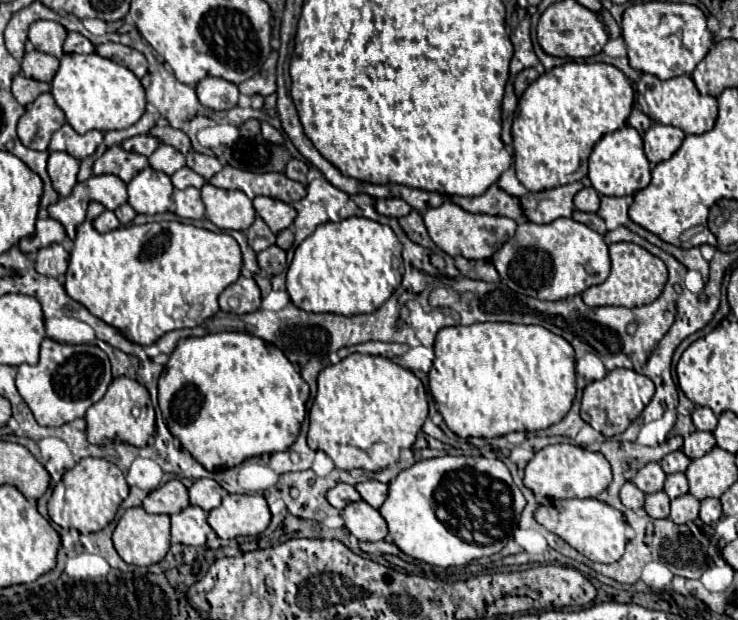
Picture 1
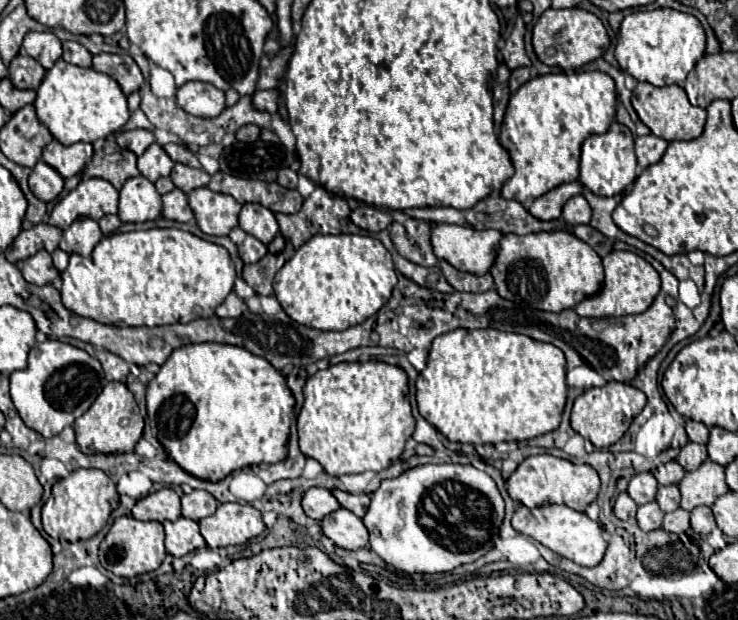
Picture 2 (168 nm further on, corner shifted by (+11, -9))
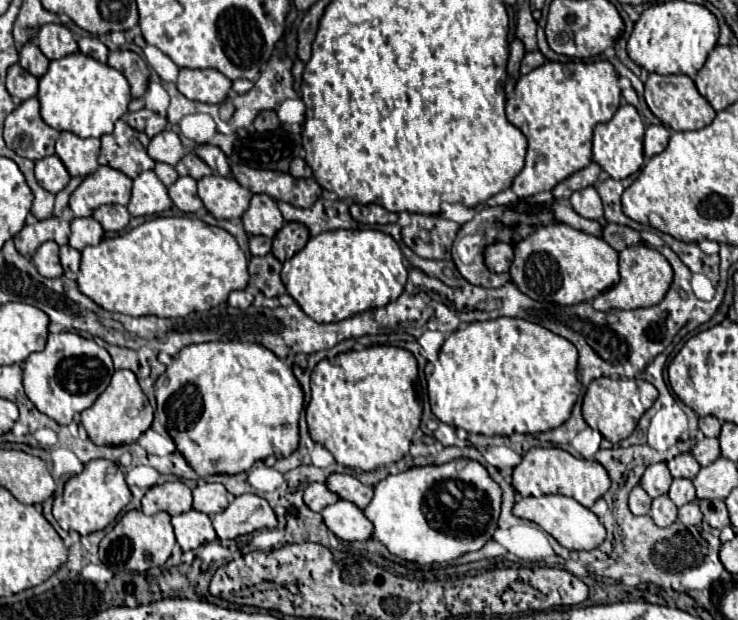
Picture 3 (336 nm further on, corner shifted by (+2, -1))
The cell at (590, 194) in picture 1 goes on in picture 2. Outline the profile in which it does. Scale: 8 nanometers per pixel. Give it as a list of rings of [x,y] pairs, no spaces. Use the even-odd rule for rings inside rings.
[[[579,194],[579,196],[573,196],[571,200],[565,202],[561,218],[563,218],[567,224],[571,224],[571,226],[589,224],[589,220],[591,220],[591,206],[587,204],[587,200],[585,200],[581,194]]]

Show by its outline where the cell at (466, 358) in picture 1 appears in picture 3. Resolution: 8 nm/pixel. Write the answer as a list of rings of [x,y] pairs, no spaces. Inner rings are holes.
[[[496,318],[496,320],[486,320],[486,322],[472,322],[466,328],[458,328],[456,332],[452,332],[446,342],[440,348],[440,356],[436,362],[430,362],[426,366],[426,382],[428,382],[428,398],[430,398],[430,406],[432,412],[438,420],[454,426],[454,428],[464,428],[470,434],[484,434],[484,436],[510,436],[514,432],[520,434],[536,434],[536,432],[546,432],[552,428],[558,428],[560,424],[564,424],[570,418],[572,406],[580,396],[580,382],[576,376],[576,362],[578,362],[578,350],[572,342],[568,342],[566,338],[546,330],[540,324],[528,322],[528,320],[520,320],[520,318]]]

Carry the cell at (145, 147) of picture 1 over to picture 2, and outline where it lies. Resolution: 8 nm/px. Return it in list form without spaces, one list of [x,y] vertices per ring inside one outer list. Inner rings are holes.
[[[137,128],[137,130],[125,130],[125,132],[117,134],[115,140],[117,140],[117,144],[119,144],[121,148],[129,148],[129,150],[133,150],[137,156],[141,156],[141,154],[155,142],[155,136],[153,136],[153,132],[149,132],[149,130]]]

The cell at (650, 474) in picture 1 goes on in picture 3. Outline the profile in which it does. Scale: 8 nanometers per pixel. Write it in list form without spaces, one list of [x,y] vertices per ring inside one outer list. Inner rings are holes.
[[[662,462],[648,466],[640,478],[640,486],[646,490],[646,494],[650,498],[658,498],[662,494],[668,494],[670,482],[672,482],[672,476],[670,476],[666,464],[662,464]]]

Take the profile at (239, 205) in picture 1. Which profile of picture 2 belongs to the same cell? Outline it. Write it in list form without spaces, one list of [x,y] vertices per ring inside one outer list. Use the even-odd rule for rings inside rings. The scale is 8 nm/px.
[[[207,186],[197,188],[189,194],[189,206],[199,228],[211,236],[227,236],[237,226],[241,212],[241,204],[235,198],[213,192]]]

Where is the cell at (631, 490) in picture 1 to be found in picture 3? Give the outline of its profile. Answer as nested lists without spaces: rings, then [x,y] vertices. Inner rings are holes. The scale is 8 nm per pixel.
[[[636,486],[636,488],[630,492],[630,500],[628,500],[628,504],[630,504],[632,514],[648,514],[648,512],[650,512],[652,498],[650,498],[640,486]]]

